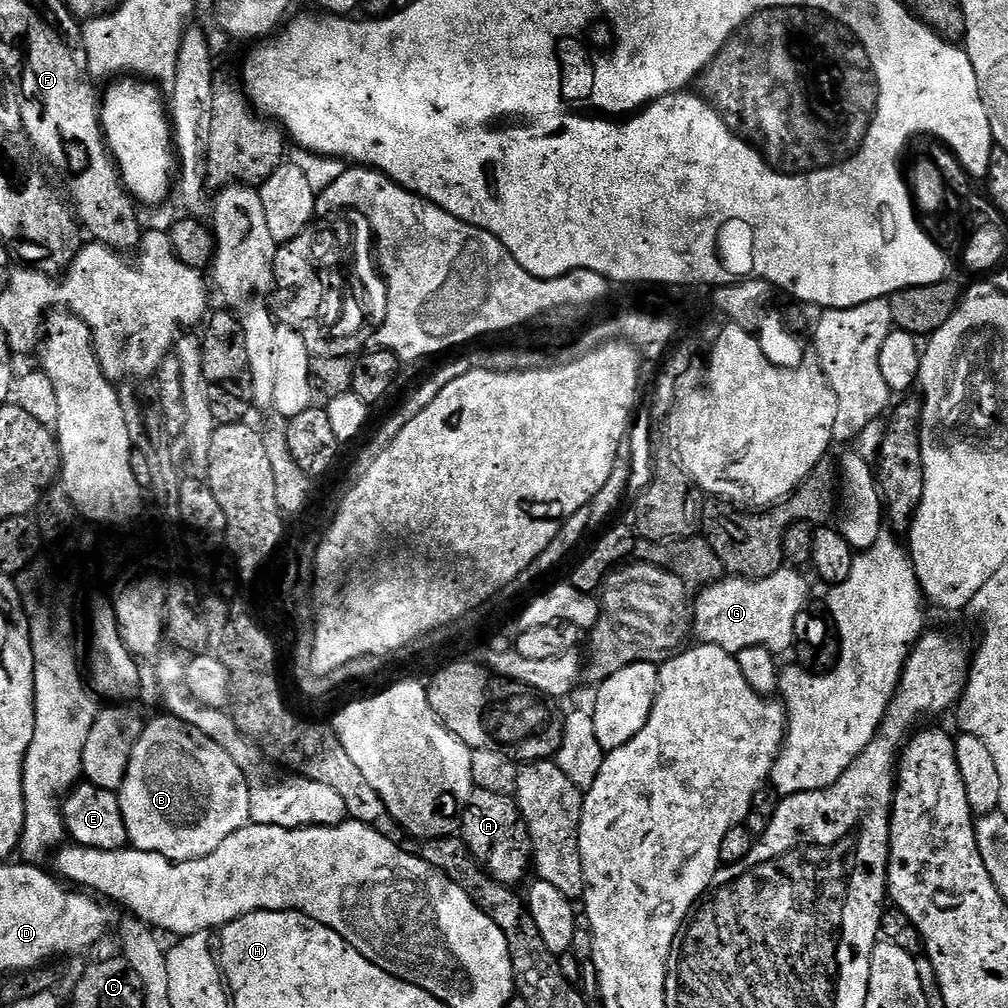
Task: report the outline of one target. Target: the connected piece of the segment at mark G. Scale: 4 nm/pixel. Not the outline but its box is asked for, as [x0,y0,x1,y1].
[692,566,810,654]

